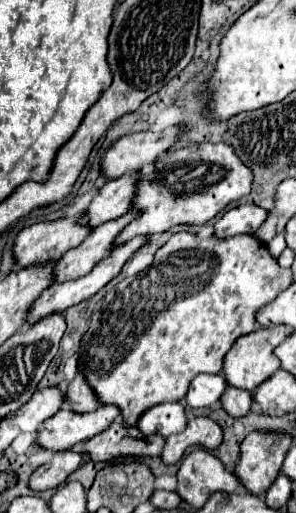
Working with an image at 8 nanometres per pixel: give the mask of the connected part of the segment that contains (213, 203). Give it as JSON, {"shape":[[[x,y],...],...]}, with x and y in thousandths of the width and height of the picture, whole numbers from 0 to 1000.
{"shape":[[[682,279],[608,294],[568,294],[520,318],[486,322],[466,341],[439,411],[473,419],[405,450],[385,478],[412,478],[459,458],[507,466],[595,439],[682,439],[723,427],[777,392],[838,380],[851,368],[838,326],[824,326],[804,302],[791,302],[791,290],[764,279]]]}

